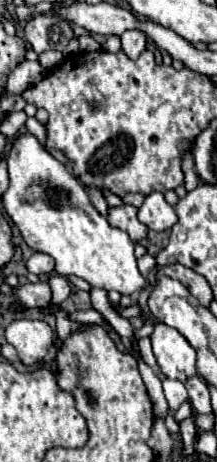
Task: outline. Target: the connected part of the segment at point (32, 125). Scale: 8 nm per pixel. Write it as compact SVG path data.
M27 118L25 128L27 128L31 134L35 134L41 144L45 144L45 126L43 126L41 122L37 122L37 118Z

